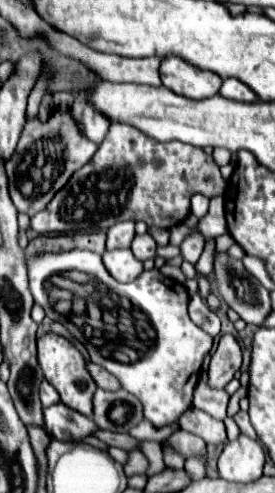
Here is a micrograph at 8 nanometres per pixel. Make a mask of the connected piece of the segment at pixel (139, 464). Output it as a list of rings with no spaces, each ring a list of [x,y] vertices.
[[[134,450],[128,453],[128,459],[124,466],[127,477],[136,474],[144,474],[149,467],[149,462],[142,451]]]

